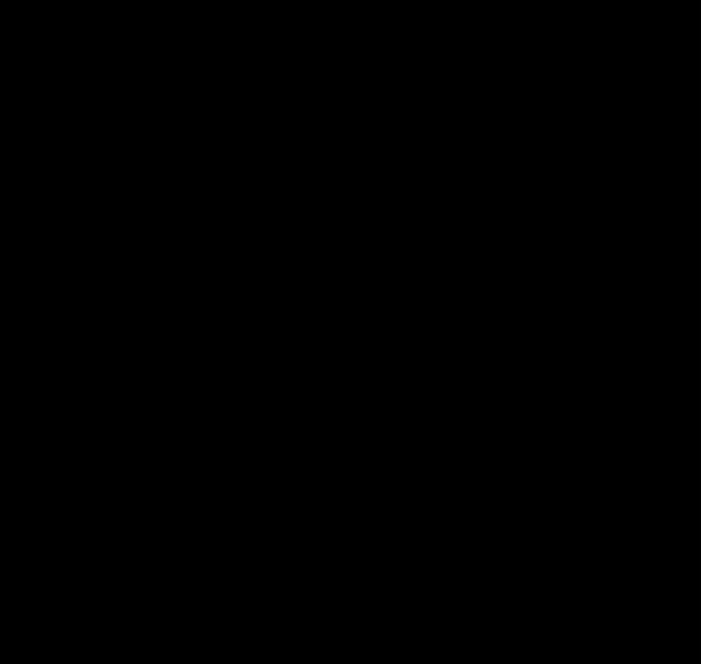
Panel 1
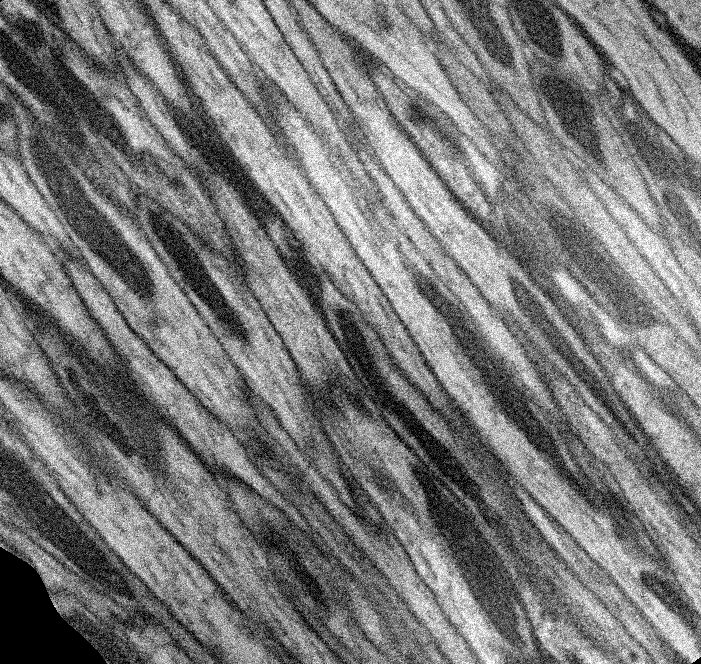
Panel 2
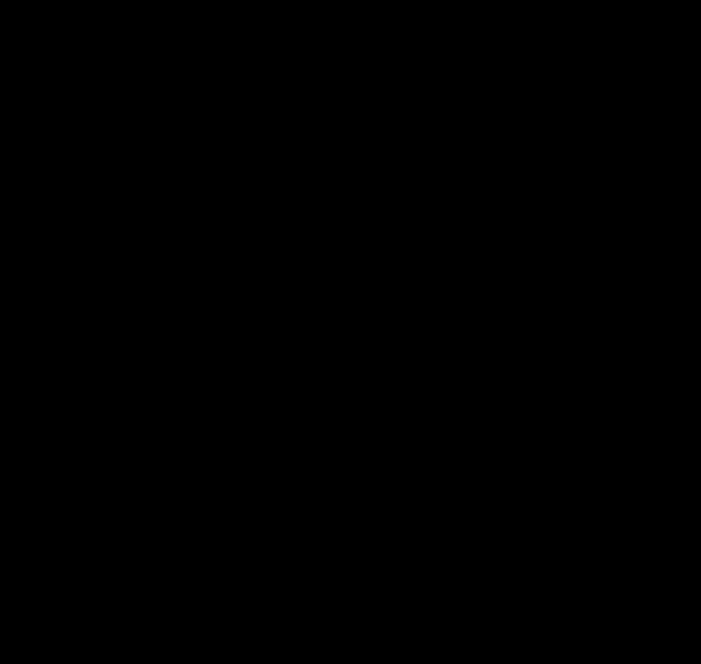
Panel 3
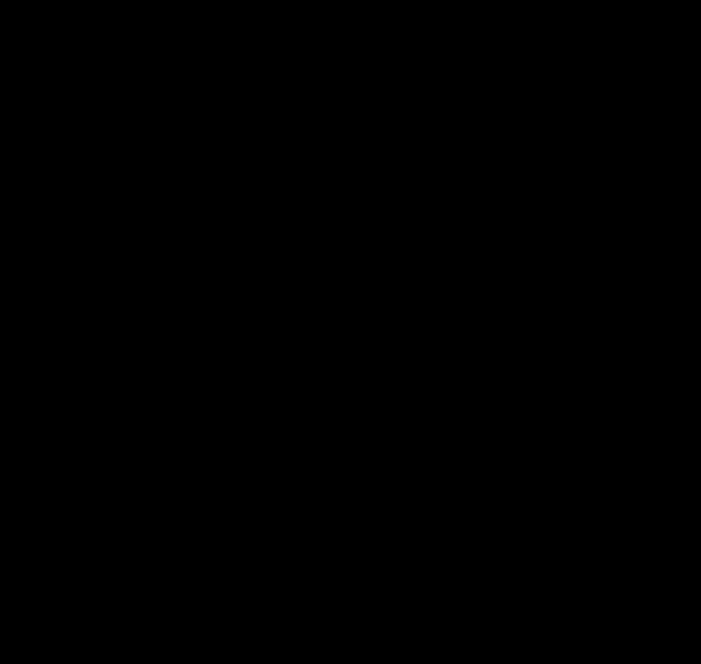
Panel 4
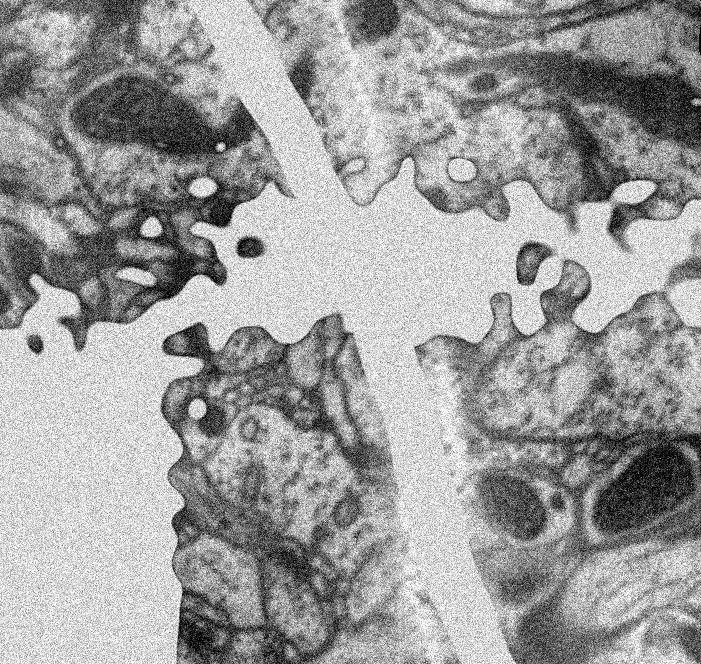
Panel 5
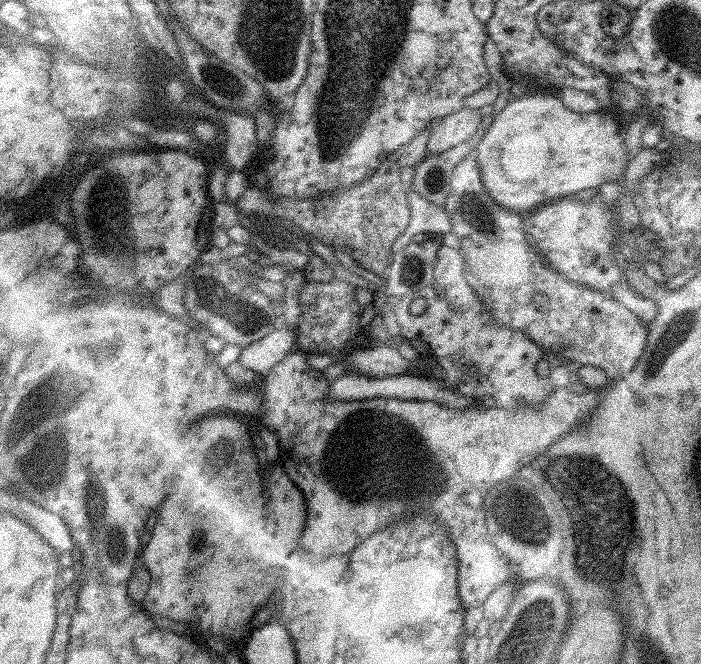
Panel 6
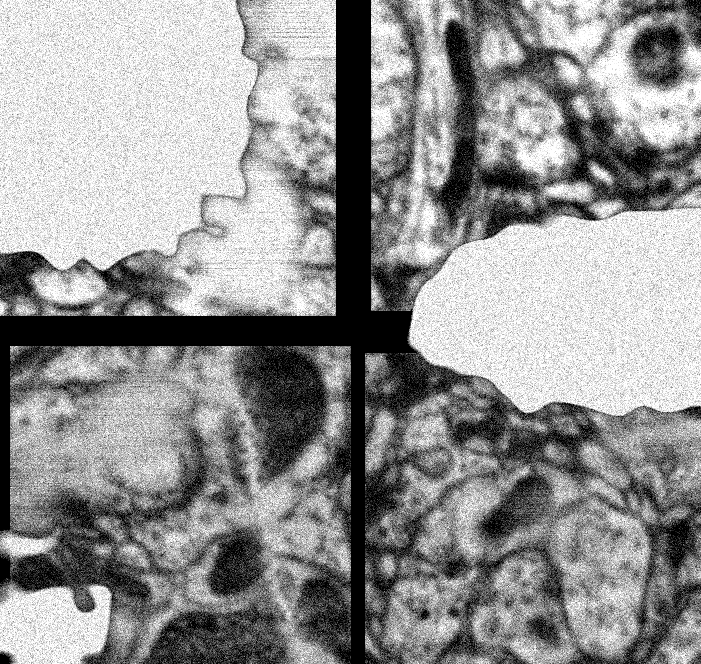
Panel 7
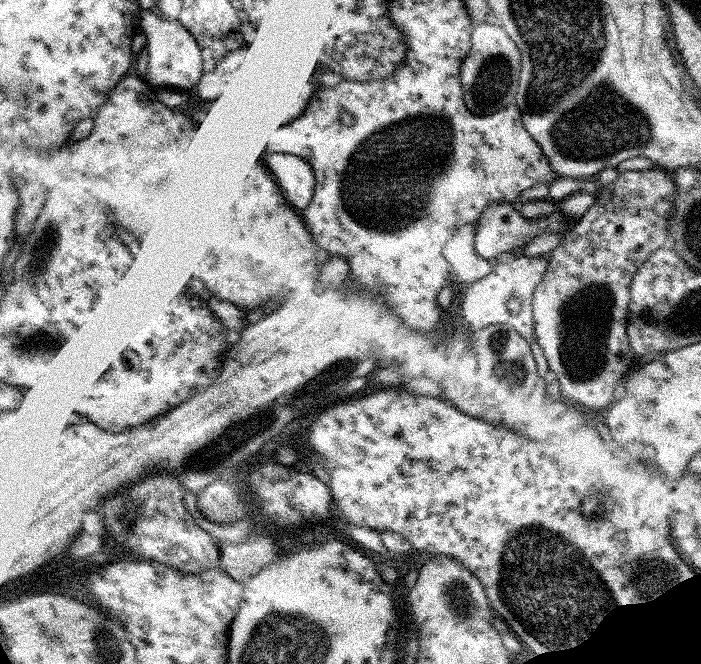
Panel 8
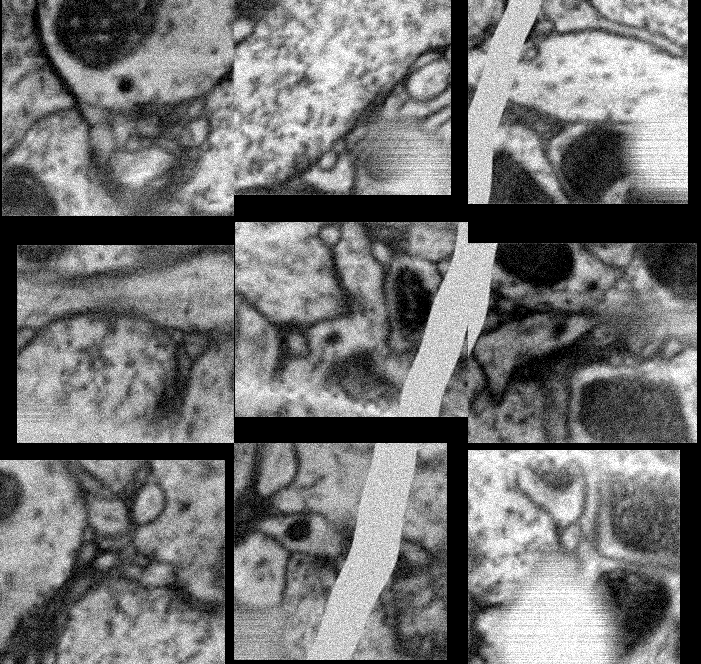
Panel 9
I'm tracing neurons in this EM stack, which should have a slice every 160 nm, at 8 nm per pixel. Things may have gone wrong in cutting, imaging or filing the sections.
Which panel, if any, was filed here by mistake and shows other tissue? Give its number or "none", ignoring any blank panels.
2

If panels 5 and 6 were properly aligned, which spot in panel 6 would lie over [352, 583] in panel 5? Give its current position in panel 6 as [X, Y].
[595, 399]

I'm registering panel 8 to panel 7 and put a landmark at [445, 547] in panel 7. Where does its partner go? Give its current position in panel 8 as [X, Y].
[592, 264]

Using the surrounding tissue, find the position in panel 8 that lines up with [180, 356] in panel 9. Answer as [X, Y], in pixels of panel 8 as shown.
[208, 327]

